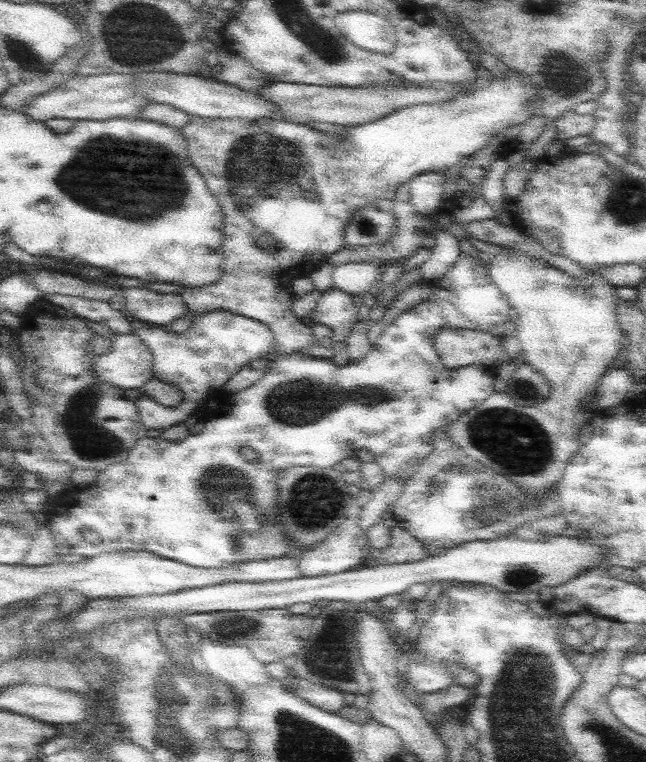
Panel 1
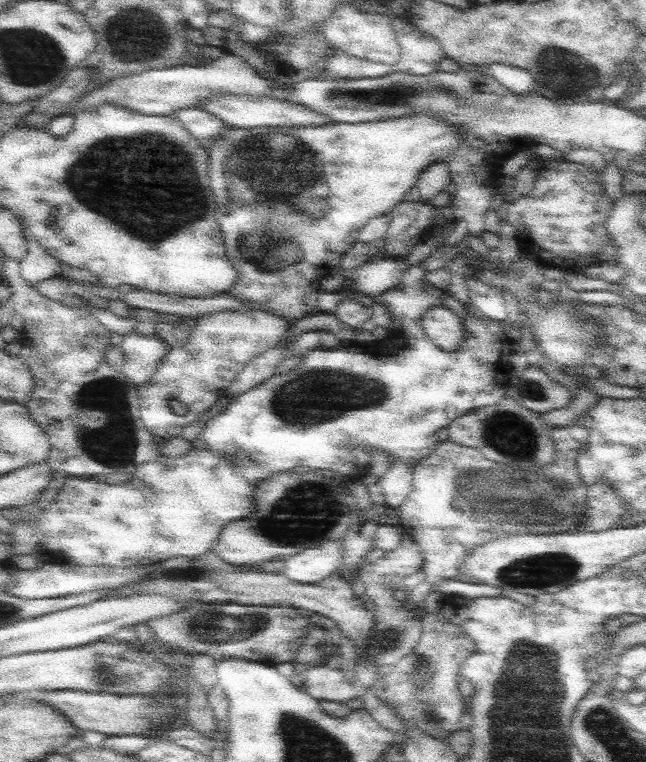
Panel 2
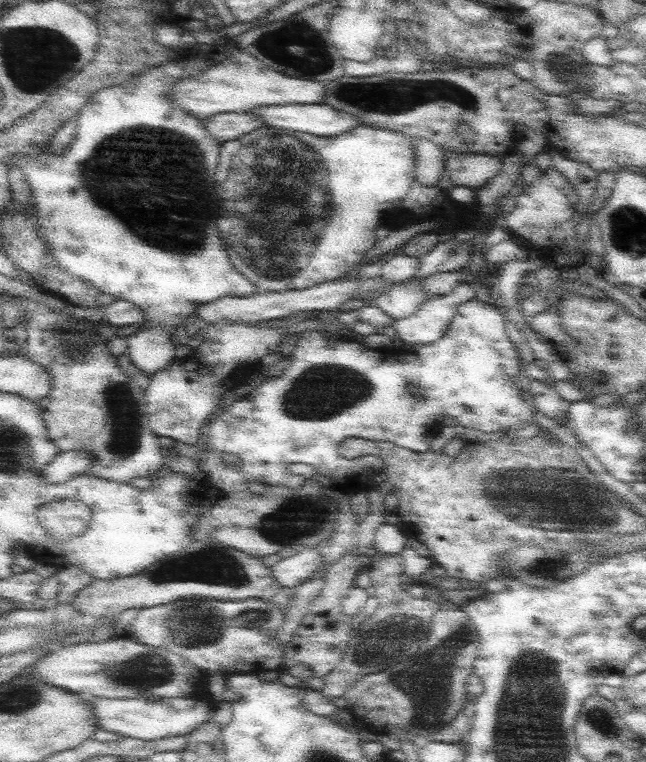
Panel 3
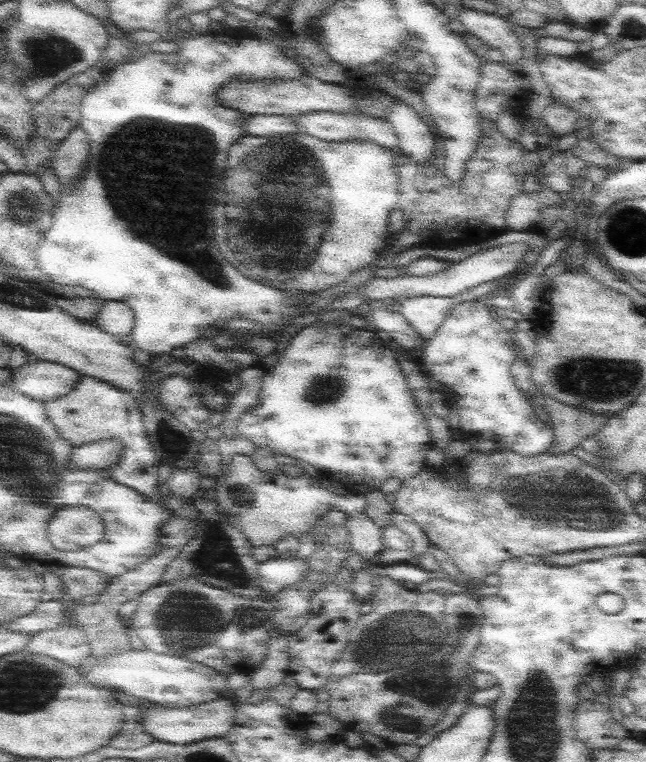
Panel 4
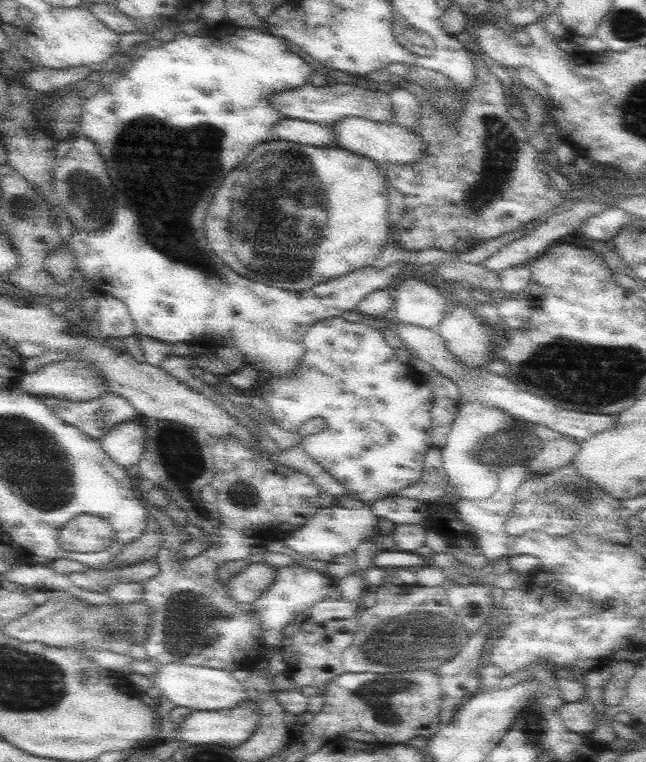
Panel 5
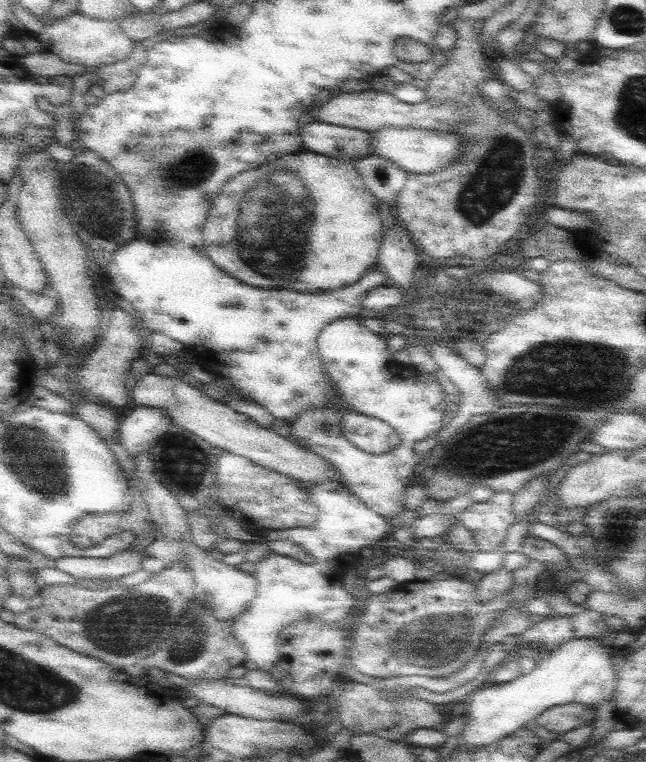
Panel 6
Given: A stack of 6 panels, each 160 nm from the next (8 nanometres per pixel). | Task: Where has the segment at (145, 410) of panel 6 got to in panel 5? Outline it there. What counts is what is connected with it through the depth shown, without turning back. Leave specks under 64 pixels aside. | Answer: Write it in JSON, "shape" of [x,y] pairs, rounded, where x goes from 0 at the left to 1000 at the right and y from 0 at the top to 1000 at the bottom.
{"shape":[[[218,546],[217,550],[181,556],[167,566],[167,570],[155,575],[161,593],[176,602],[183,612],[198,618],[214,614],[217,600],[223,594],[223,580],[226,580],[224,558],[226,554]]]}

